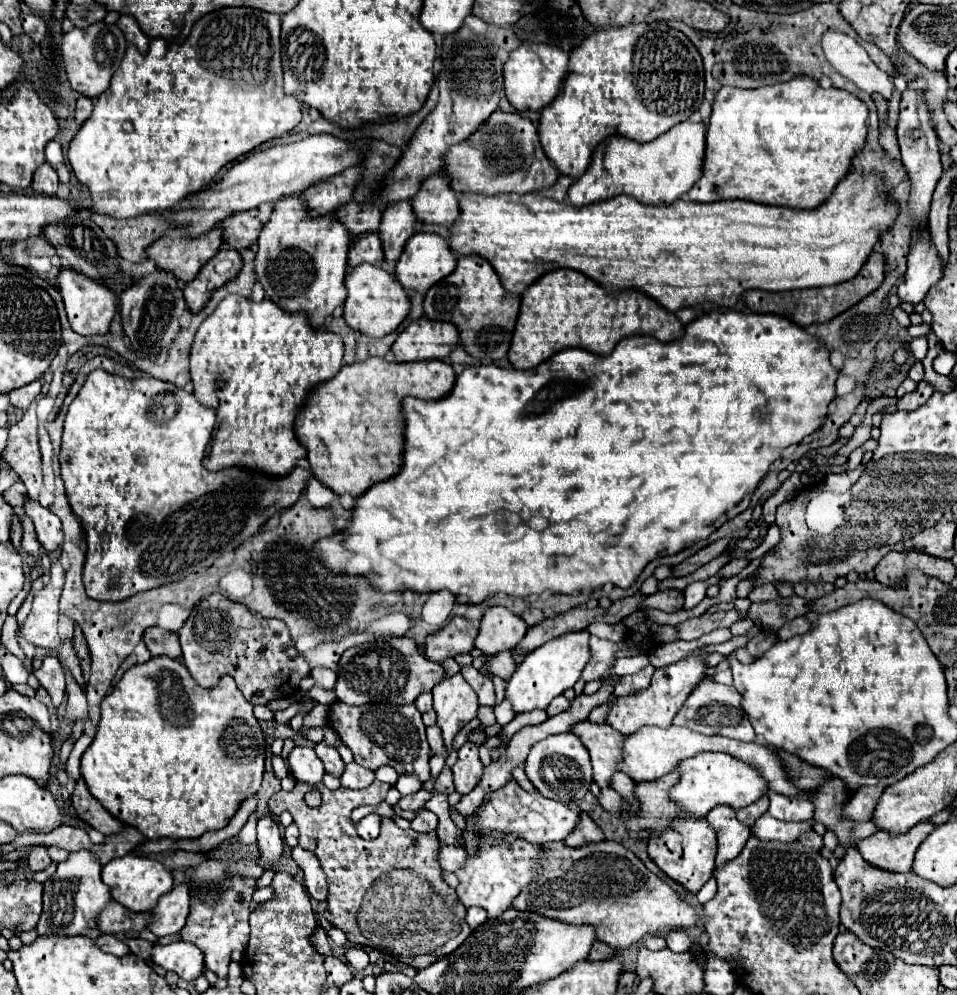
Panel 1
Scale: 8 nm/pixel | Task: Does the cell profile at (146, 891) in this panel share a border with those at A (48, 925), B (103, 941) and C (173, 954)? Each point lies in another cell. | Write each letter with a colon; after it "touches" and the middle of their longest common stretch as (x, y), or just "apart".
A: touches (105, 883)
B: apart
C: apart

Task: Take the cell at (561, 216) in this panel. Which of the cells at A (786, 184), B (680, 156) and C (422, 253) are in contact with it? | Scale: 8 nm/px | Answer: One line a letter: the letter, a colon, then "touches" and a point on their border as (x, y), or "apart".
A: touches (771, 205)
B: touches (627, 195)
C: touches (450, 249)

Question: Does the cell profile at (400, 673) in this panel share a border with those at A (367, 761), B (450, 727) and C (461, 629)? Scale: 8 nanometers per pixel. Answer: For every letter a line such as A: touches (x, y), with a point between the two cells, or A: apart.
A: touches (374, 702)
B: touches (437, 683)
C: touches (427, 657)

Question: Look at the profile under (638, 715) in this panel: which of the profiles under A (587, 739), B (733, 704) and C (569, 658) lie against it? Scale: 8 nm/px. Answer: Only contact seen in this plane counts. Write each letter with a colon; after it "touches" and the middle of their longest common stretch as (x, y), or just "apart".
A: touches (615, 730)
B: touches (686, 698)
C: apart

